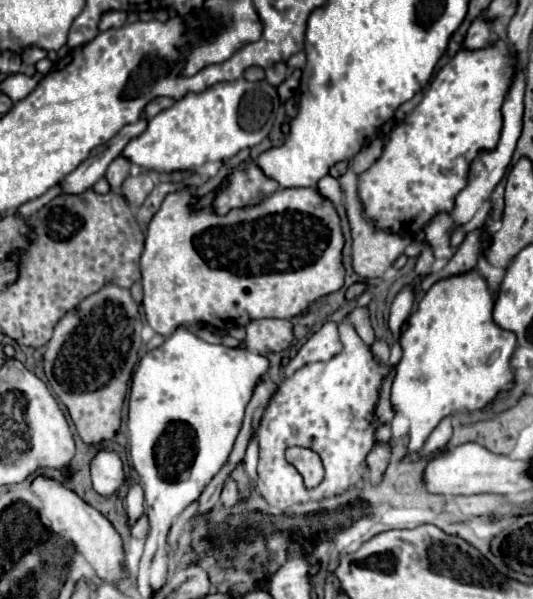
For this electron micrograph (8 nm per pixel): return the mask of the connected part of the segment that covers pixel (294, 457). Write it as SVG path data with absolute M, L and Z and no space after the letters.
M288 448L286 460L302 474L304 484L308 488L318 486L324 480L324 466L316 452L312 452L308 448Z

